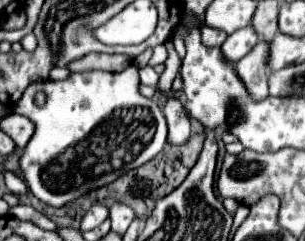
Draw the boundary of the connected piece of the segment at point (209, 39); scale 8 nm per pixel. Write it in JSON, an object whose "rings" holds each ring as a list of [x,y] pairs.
{"rings":[[[206,25],[200,29],[200,33],[202,33],[202,43],[206,47],[220,47],[224,43],[224,39],[228,37],[224,31],[218,31],[218,29],[212,29]]]}

